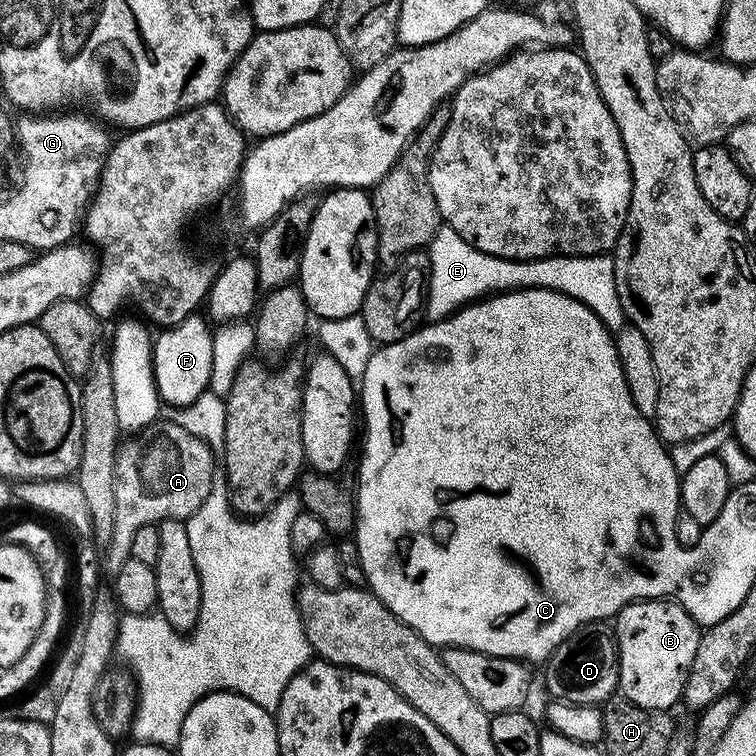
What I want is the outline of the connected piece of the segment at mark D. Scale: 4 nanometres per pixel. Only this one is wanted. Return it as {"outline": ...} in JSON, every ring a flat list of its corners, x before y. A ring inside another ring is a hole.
{"outline":[[604,622,580,625,553,650,542,671,552,700,565,700,567,704,603,705,613,699,620,683,620,651,615,631]]}

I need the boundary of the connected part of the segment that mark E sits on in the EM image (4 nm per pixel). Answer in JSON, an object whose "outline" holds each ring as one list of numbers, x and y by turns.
{"outline":[[441,226,430,245,432,270,428,278,426,316,429,321,447,320,452,313,487,297,521,288,549,288,582,302,610,330,623,328,626,317,618,298,611,255,542,256,530,260,507,260,470,246,452,228]]}

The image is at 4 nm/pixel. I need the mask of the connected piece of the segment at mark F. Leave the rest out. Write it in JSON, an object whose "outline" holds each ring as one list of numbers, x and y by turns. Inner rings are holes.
{"outline":[[193,314,181,324,165,327,160,332,161,336,157,335,154,340,152,369,156,375,156,388,160,391,161,401,172,408,184,408,190,402,194,402,194,398,198,398,209,387,213,333,210,328,208,330,209,321,204,318,199,320,198,317,199,315]]}

